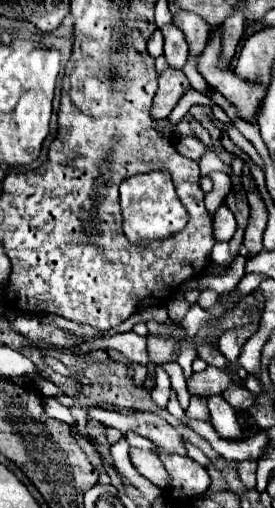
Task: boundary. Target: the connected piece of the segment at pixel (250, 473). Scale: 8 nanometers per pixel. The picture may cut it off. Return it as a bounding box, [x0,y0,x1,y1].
[238,461,256,489]

